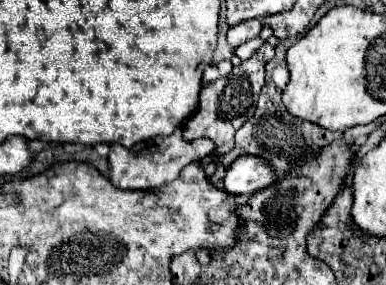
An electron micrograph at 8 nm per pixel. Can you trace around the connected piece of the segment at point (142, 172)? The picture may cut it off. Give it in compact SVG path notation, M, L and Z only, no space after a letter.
M175 129L173 135L163 137L163 143L147 147L143 151L125 149L123 145L115 143L115 145L111 145L111 153L109 153L109 169L111 169L109 179L119 189L155 189L155 187L165 185L167 181L177 179L179 171L187 163L201 161L213 149L215 149L215 143L211 139L195 139L191 143L187 143L181 137L181 129Z

